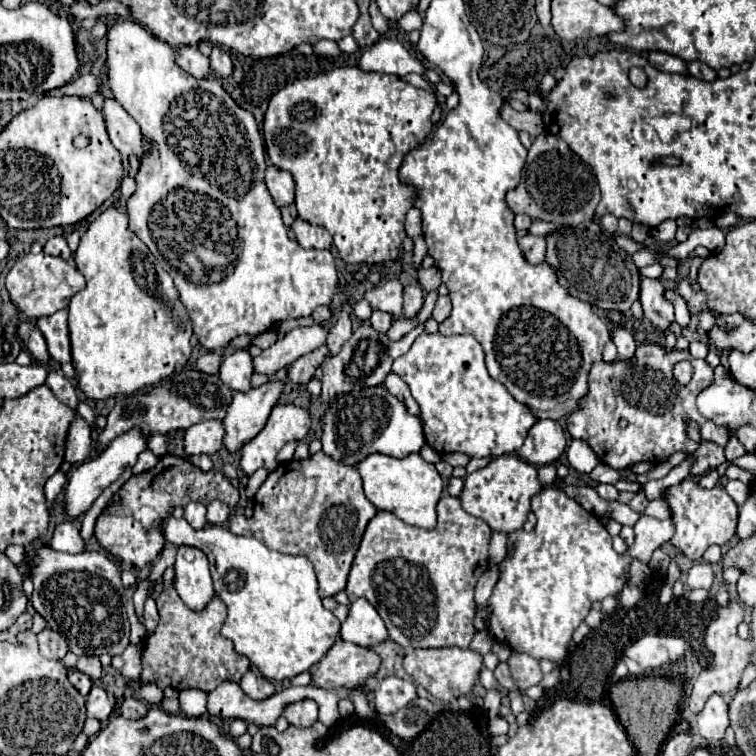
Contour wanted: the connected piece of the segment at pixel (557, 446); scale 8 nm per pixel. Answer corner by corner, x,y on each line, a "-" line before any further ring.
538,420
530,428
522,448
518,450
518,456
534,466
552,464
564,454
566,442
564,428
556,420

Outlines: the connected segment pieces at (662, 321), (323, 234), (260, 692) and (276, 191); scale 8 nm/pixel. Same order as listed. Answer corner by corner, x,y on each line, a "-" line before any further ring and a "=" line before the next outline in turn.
642,278
640,304
644,308
644,316
656,330
670,330
670,326
674,324
674,306
664,298
664,286
660,284
660,280
=
296,218
292,224
292,230
302,248
324,250
324,248
332,246
332,234
322,226
314,226
314,224
308,224
308,222
=
254,668
248,670
242,680
240,680
240,688
254,700
264,700
268,696
272,696
276,690
274,690
274,684
268,682
266,678
262,678
=
276,166
266,168
266,186
272,194
276,206
290,206
294,202
294,178
286,170
280,170

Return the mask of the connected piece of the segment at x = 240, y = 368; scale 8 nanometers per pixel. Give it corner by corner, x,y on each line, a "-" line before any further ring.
238,348
224,356
222,366
220,366
220,378
230,390
248,392
252,374
254,374
252,356
248,354
248,350

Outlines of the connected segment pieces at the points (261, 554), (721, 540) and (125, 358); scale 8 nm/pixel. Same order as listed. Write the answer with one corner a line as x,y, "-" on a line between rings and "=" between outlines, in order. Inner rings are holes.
174,516
164,520
164,538
166,542
172,542
176,546
194,544
208,556
212,580
214,580
214,592
228,608
228,618
220,634
228,638
234,644
234,650
246,656
268,680
280,682
280,680
294,678
296,674
310,670
314,664
320,662
320,658
330,650
330,646
338,638
340,622
330,610
322,606
322,600
318,596
316,574
308,558
288,556
288,554
270,550
264,542
252,536
232,534
230,530
222,526
208,524
202,530
194,530
184,518
176,520
=
686,478
680,484
666,488
664,500
670,506
670,516
676,526
672,542
690,560
700,560
708,546
712,544
722,546
736,534
738,506
732,502
732,498
726,494
722,486
714,486
708,490
708,488
702,488
698,482
=
114,206
106,208
82,234
74,262
80,274
86,278
86,286
72,296
68,306
68,326
76,378
84,394
94,400
134,394
140,388
180,372
192,352
192,324
170,274
160,266
158,258
148,250
148,246
128,228
128,214

